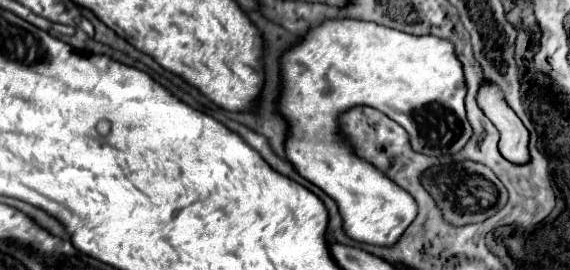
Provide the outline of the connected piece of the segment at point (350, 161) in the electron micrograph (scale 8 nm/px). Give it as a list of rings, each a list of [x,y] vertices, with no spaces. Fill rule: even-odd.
[[[328,20],[322,26],[310,30],[300,44],[290,48],[282,56],[282,76],[284,76],[284,92],[280,98],[280,112],[290,122],[290,136],[286,142],[286,154],[292,166],[312,184],[322,188],[330,198],[336,200],[342,220],[344,232],[358,242],[374,244],[374,246],[392,246],[400,240],[404,230],[416,218],[416,202],[406,196],[390,198],[390,182],[374,180],[374,170],[368,162],[356,158],[356,154],[340,142],[338,132],[338,114],[344,110],[366,104],[378,108],[392,120],[396,120],[408,134],[410,144],[416,152],[440,156],[458,152],[468,138],[472,136],[472,128],[466,120],[464,96],[466,96],[466,80],[460,60],[456,58],[452,42],[436,36],[412,36],[400,30],[392,30],[380,24],[362,22],[362,20]]]

